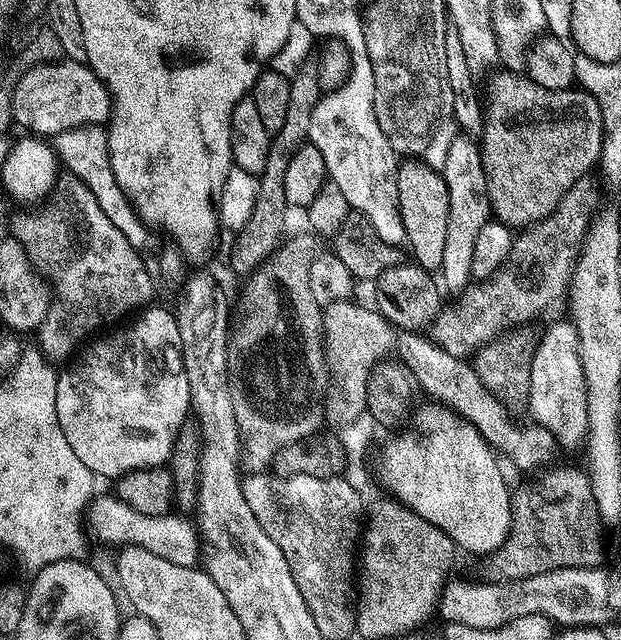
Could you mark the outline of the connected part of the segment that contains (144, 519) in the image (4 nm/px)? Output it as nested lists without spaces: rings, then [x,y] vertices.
[[[98,494],[91,500],[88,509],[88,528],[93,535],[95,532],[106,544],[152,550],[152,554],[157,554],[167,562],[176,562],[176,566],[193,568],[200,560],[200,537],[193,519],[182,514],[165,516],[140,514],[140,510],[132,510],[128,502],[119,500],[113,494],[107,494],[107,496]]]

